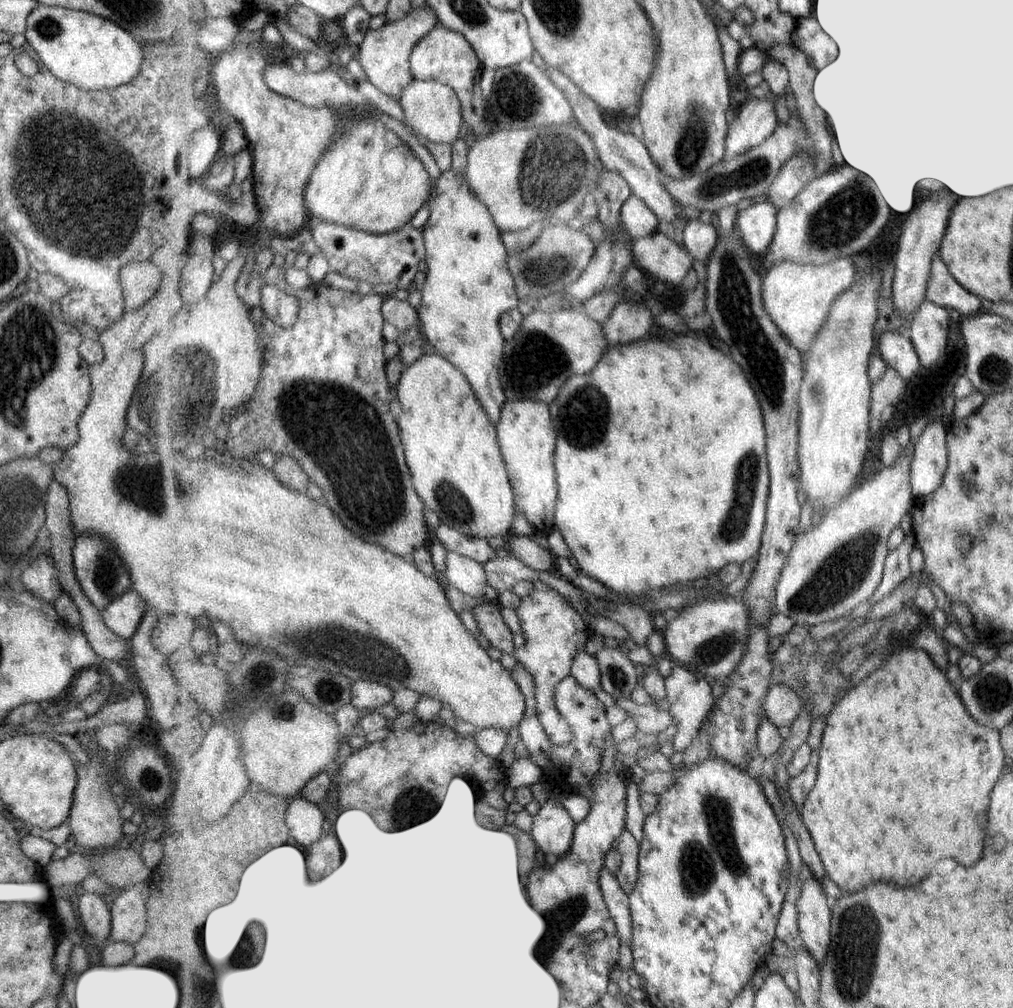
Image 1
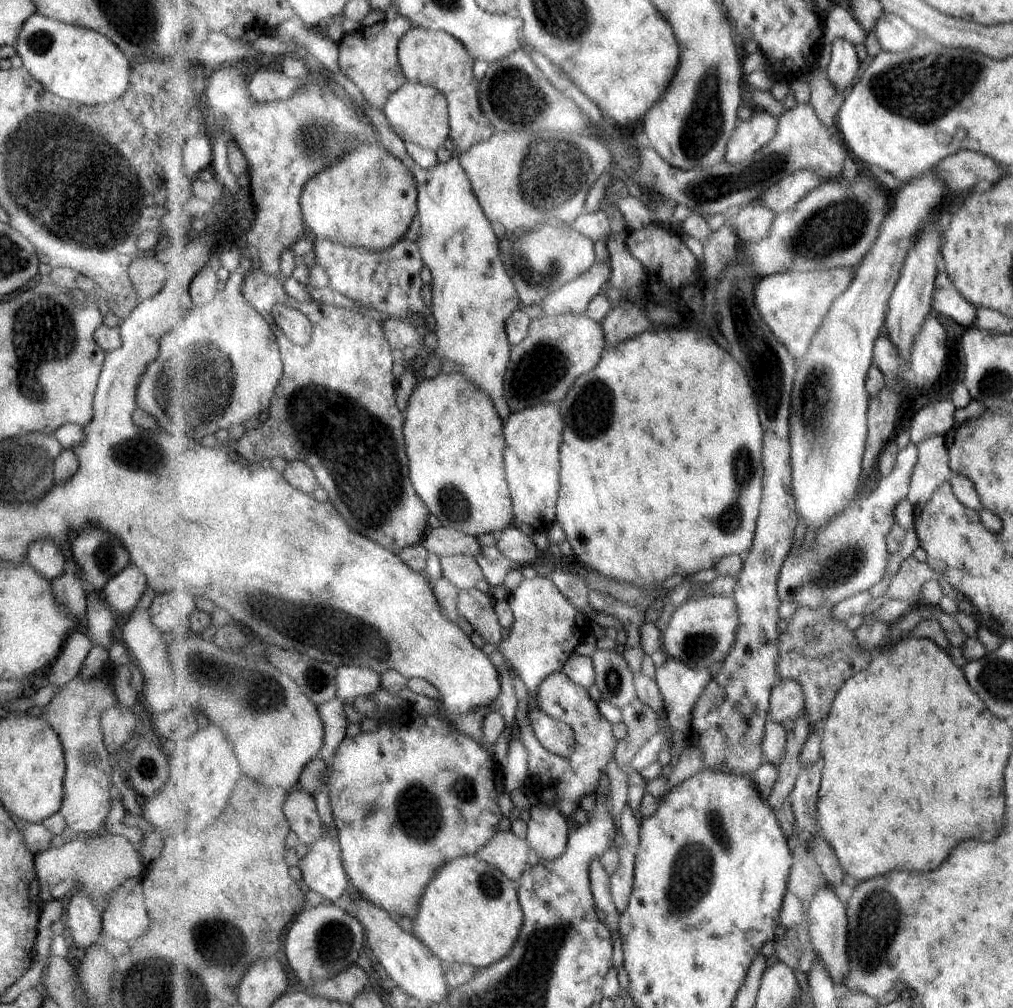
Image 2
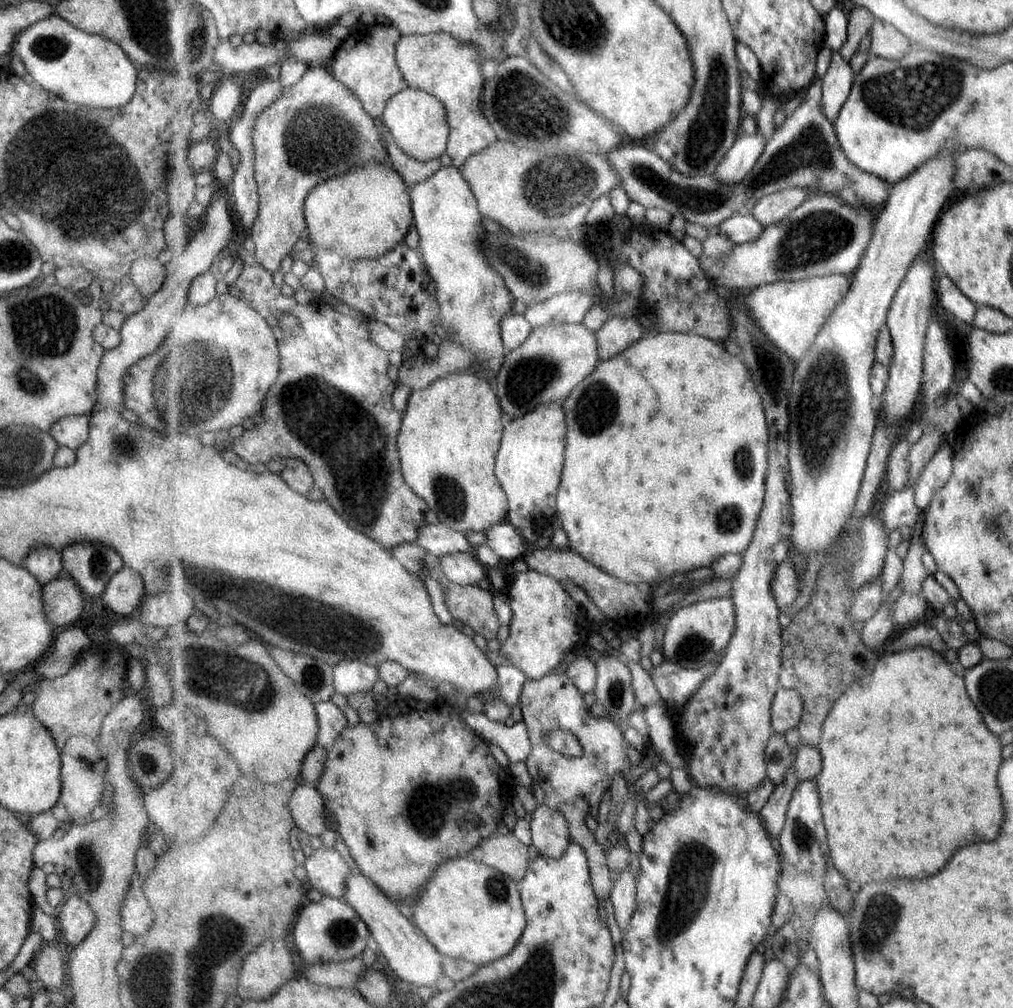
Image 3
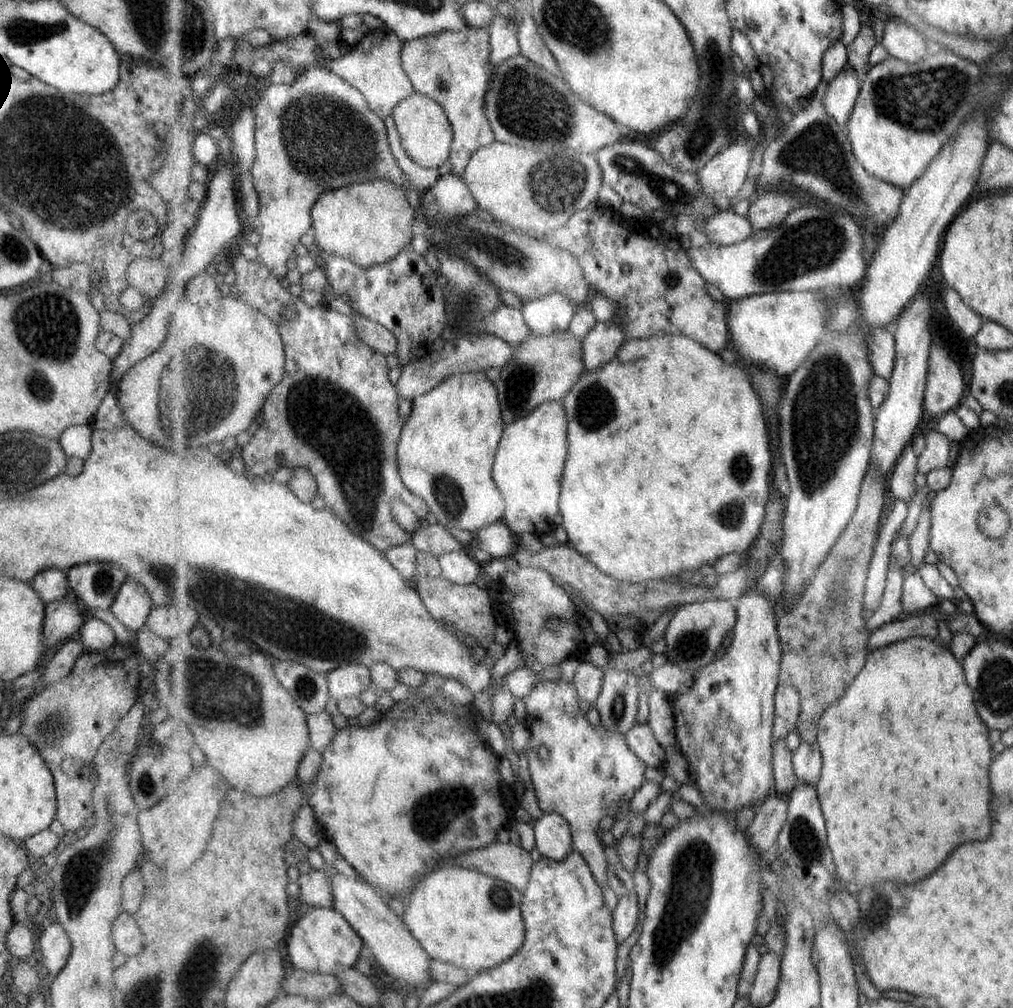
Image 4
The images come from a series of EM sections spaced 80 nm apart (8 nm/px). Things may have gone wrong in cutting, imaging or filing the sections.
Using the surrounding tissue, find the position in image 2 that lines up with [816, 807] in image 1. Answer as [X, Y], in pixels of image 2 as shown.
[824, 794]

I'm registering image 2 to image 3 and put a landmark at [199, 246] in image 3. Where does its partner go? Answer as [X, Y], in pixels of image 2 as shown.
[200, 245]

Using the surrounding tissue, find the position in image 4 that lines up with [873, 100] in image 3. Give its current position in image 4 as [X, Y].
[884, 98]

